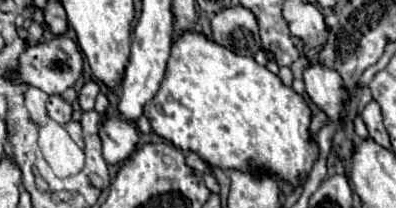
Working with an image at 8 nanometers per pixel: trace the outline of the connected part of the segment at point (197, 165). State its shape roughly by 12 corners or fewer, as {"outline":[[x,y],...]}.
{"outline":[[194,152],[186,154],[186,162],[200,172],[212,174],[210,164],[206,164]]}

